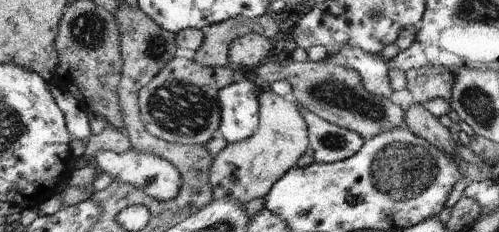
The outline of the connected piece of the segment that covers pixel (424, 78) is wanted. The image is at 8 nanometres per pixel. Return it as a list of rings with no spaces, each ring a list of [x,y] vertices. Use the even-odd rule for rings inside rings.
[[[427,65],[409,69],[405,73],[405,90],[417,103],[424,103],[433,98],[449,101],[453,88],[453,73],[442,66]]]

